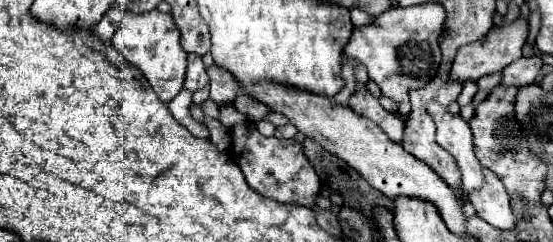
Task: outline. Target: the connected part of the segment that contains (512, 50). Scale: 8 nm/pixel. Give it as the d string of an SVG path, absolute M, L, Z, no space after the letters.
M517 19L511 25L505 27L493 27L481 41L463 45L455 57L455 63L451 67L451 81L477 81L483 75L491 75L501 71L503 67L507 67L509 63L513 63L515 59L521 57L521 47L527 41L527 21L525 19Z

